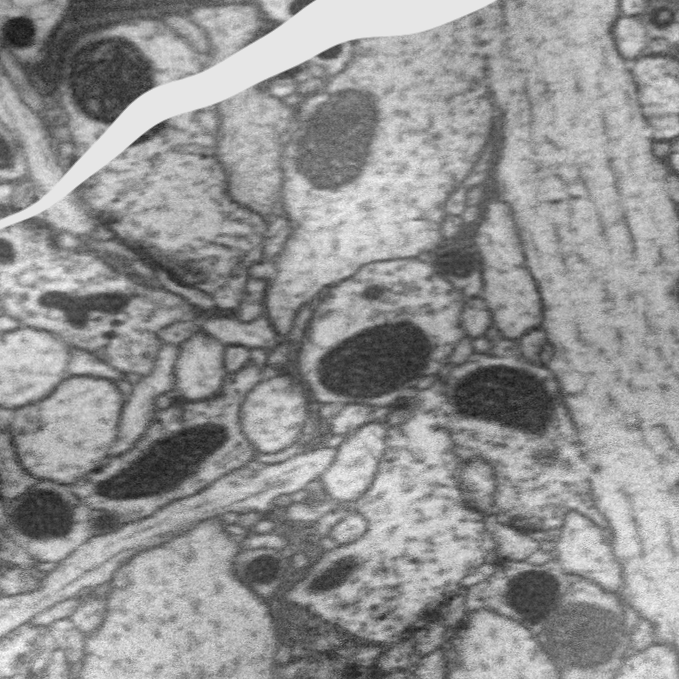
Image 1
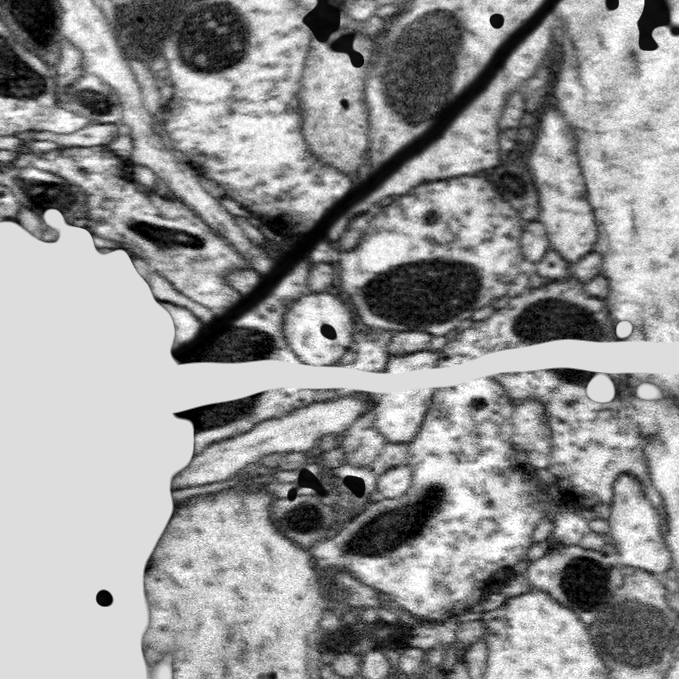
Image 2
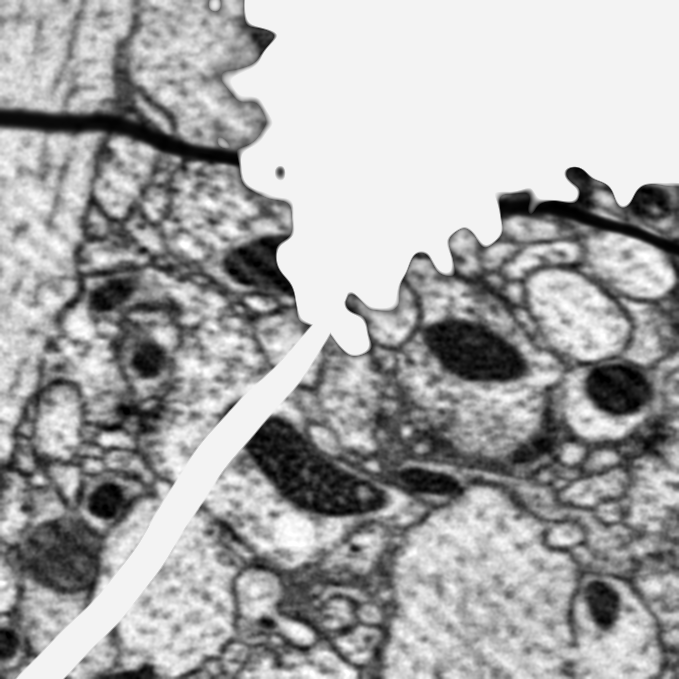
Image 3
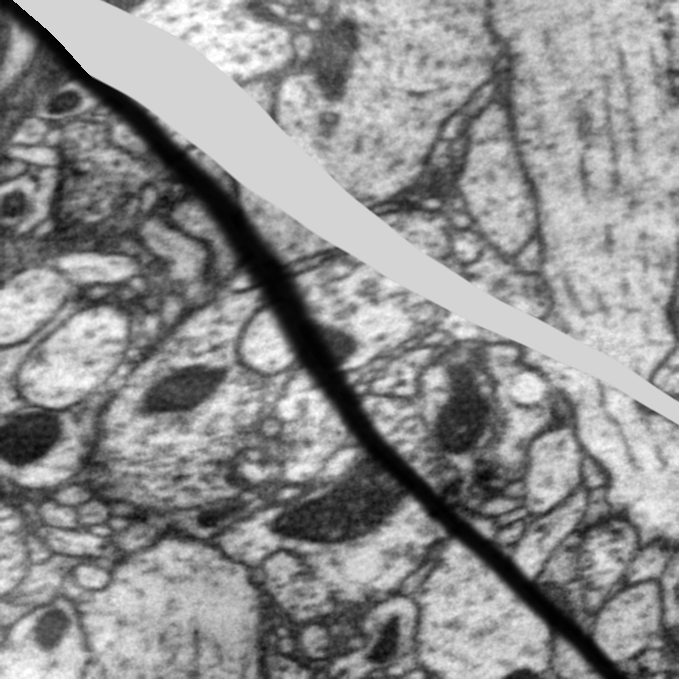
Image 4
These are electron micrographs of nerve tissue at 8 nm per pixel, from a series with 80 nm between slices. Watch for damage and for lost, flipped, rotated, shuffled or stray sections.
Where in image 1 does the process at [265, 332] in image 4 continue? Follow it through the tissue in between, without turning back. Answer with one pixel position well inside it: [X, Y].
[272, 416]

